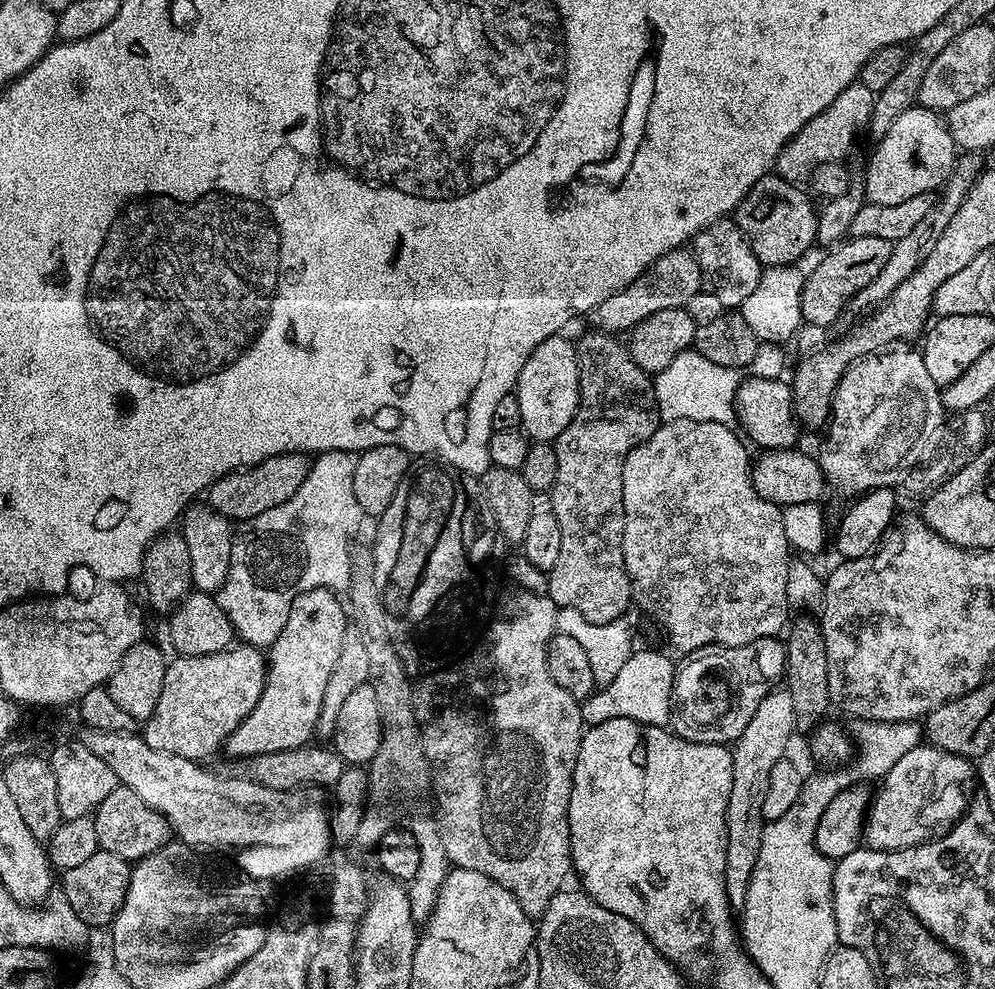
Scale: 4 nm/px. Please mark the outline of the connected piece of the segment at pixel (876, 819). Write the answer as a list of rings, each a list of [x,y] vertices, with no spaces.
[[[921,742],[910,754],[902,754],[890,770],[883,773],[880,789],[875,789],[872,802],[868,805],[868,814],[864,822],[863,843],[879,852],[897,852],[903,848],[917,848],[919,844],[943,836],[956,824],[968,808],[970,793],[974,788],[974,764],[965,756],[950,754],[933,744]]]

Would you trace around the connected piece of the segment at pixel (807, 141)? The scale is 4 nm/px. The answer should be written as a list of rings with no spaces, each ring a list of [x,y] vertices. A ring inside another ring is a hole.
[[[857,82],[851,84],[822,114],[818,114],[788,144],[787,148],[780,153],[778,161],[779,171],[785,180],[793,182],[804,182],[811,177],[813,171],[822,164],[835,164],[843,161],[844,155],[852,146],[852,139],[856,136],[856,131],[861,131],[862,117],[866,110],[871,109],[874,93]],[[781,168],[781,169],[780,169]],[[804,180],[804,181],[800,181]]]

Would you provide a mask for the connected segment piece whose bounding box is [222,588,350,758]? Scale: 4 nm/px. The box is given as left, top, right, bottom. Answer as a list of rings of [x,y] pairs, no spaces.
[[[331,588],[306,590],[294,598],[282,634],[266,652],[268,673],[258,706],[228,735],[222,749],[228,758],[274,754],[274,750],[303,748],[318,732],[326,682],[338,666],[342,642],[349,635],[350,620],[341,597]]]

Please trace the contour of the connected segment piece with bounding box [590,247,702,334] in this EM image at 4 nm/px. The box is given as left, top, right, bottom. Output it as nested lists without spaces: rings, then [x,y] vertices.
[[[687,247],[676,248],[654,261],[630,286],[618,290],[618,294],[610,294],[606,302],[597,306],[590,314],[591,327],[609,334],[627,334],[638,322],[650,318],[650,314],[658,314],[658,310],[687,308],[690,298],[701,290],[700,267],[695,255]]]

